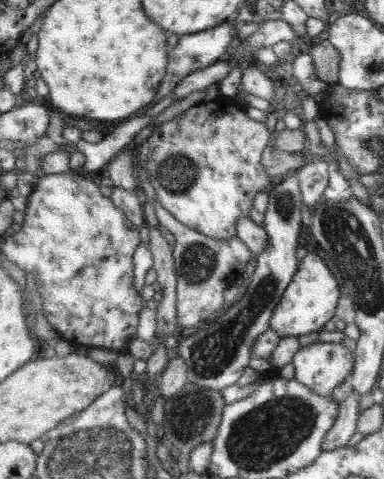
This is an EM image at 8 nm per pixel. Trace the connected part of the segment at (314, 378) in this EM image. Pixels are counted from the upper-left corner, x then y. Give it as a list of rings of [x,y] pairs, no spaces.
[[[343,341],[320,342],[299,348],[293,359],[295,379],[313,394],[332,397],[334,390],[351,376],[355,356]]]

